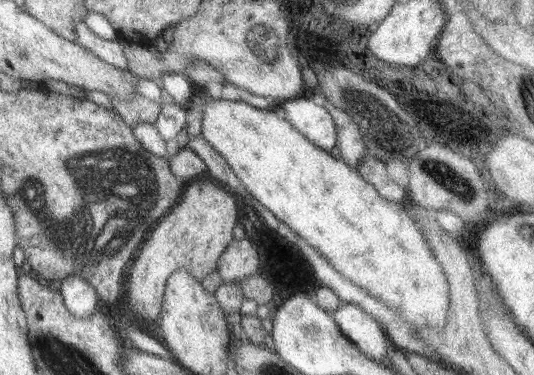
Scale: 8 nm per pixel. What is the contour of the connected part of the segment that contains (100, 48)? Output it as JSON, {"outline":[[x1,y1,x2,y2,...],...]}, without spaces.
{"outline":[[83,20,76,21,74,32,78,45,83,46,100,60,114,66,114,68,123,71,128,70,128,58,124,54,124,48,120,46,117,40,112,41,100,38,86,26]]}

